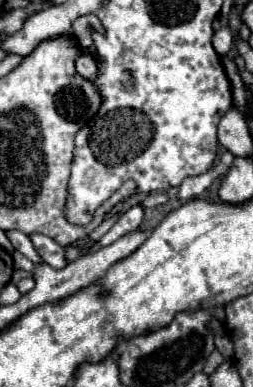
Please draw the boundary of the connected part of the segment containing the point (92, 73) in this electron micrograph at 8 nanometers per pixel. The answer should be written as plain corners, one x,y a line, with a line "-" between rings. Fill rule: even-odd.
82,52
77,59
77,71
87,77
87,79
97,79
99,77
99,67
97,67
97,61
91,57
87,52

